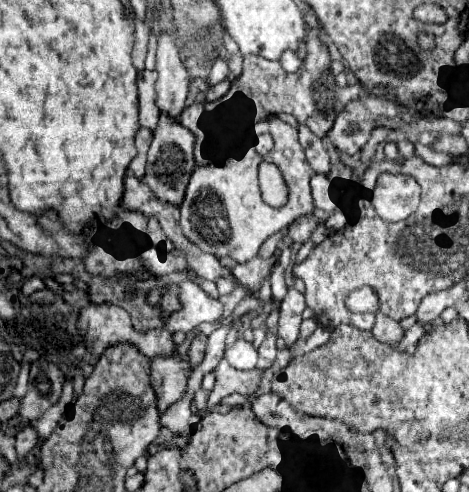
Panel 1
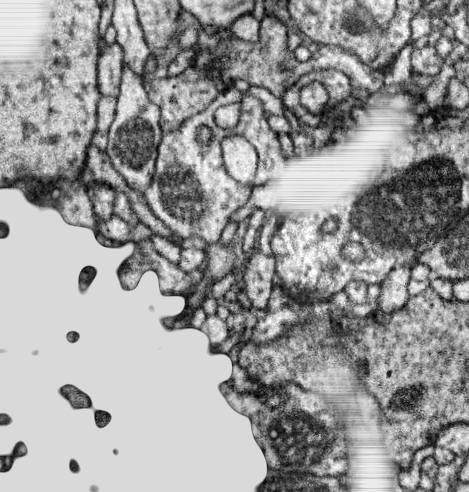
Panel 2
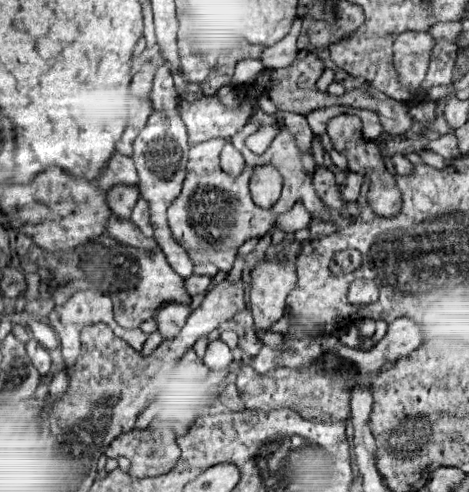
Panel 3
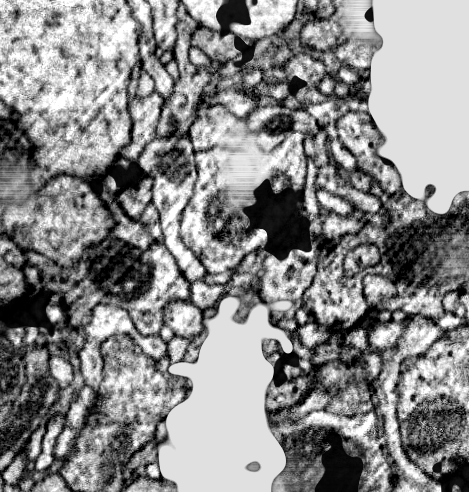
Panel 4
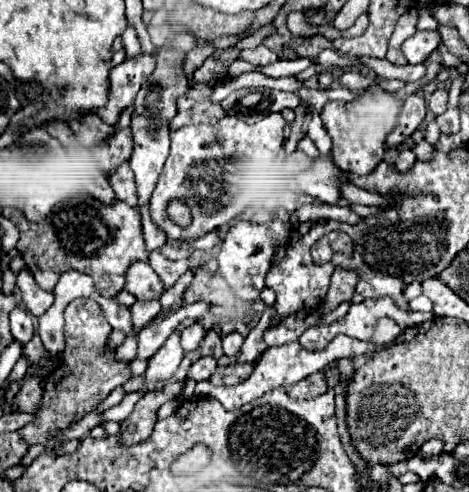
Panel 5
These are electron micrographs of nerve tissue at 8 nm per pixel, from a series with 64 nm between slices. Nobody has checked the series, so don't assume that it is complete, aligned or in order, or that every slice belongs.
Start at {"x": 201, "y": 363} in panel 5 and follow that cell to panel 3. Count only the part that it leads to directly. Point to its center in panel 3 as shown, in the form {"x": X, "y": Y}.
{"x": 229, "y": 396}

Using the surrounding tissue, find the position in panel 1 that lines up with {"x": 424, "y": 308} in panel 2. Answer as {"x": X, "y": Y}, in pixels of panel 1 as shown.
{"x": 452, "y": 344}

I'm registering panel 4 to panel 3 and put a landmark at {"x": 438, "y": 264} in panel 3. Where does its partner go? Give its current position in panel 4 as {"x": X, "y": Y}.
{"x": 453, "y": 254}

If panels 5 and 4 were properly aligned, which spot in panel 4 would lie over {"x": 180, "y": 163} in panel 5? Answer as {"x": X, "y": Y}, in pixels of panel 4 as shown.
{"x": 204, "y": 191}

